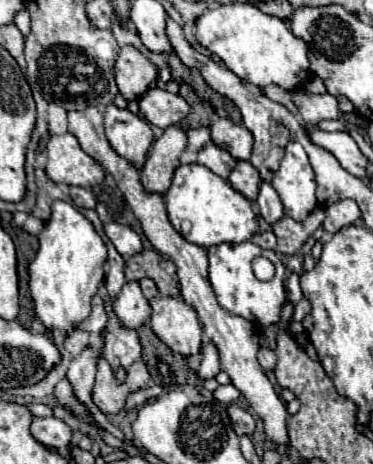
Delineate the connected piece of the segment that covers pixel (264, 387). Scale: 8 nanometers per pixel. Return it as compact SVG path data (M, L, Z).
M87 108L81 112L69 112L69 132L73 136L77 136L81 148L93 156L117 182L119 190L123 192L127 204L133 208L135 216L139 218L145 236L149 238L149 242L167 258L173 260L173 264L177 266L177 276L179 276L179 284L181 284L181 296L187 300L187 304L191 304L201 322L203 322L203 330L207 334L207 338L215 344L217 352L219 352L219 360L223 370L229 374L231 384L245 396L245 400L249 402L249 406L257 412L257 416L263 420L265 424L265 434L267 438L277 444L277 446L291 446L289 444L289 434L287 434L287 406L285 402L279 398L279 394L275 392L273 384L269 382L265 370L261 368L261 364L257 362L257 352L259 352L259 334L255 324L251 324L245 318L233 316L229 312L225 312L217 298L215 292L209 284L207 278L207 250L203 246L191 244L187 242L169 222L167 218L167 210L165 210L165 202L163 196L157 192L147 192L141 184L139 178L139 168L135 168L131 162L127 162L123 156L119 156L109 140L105 138L103 132L103 114L99 112L99 108Z

